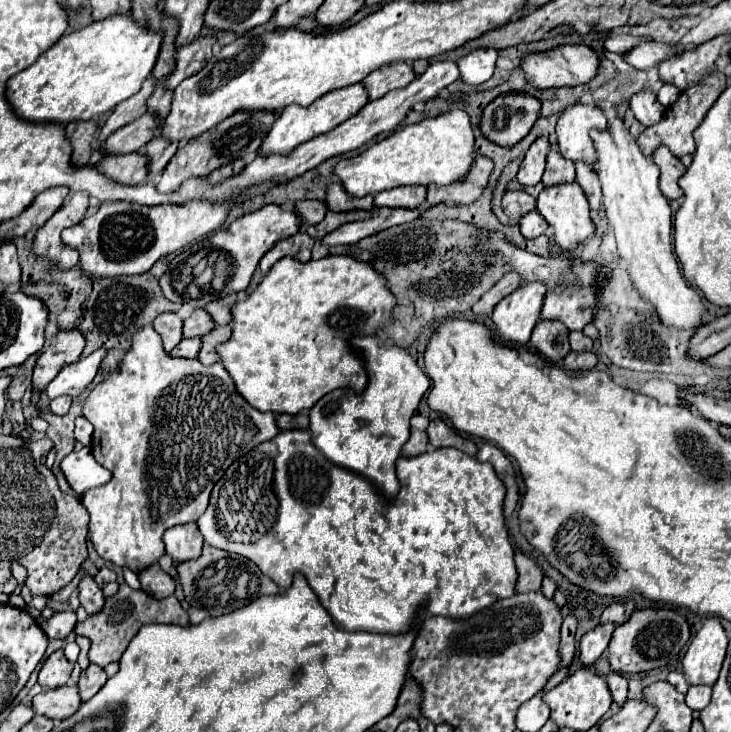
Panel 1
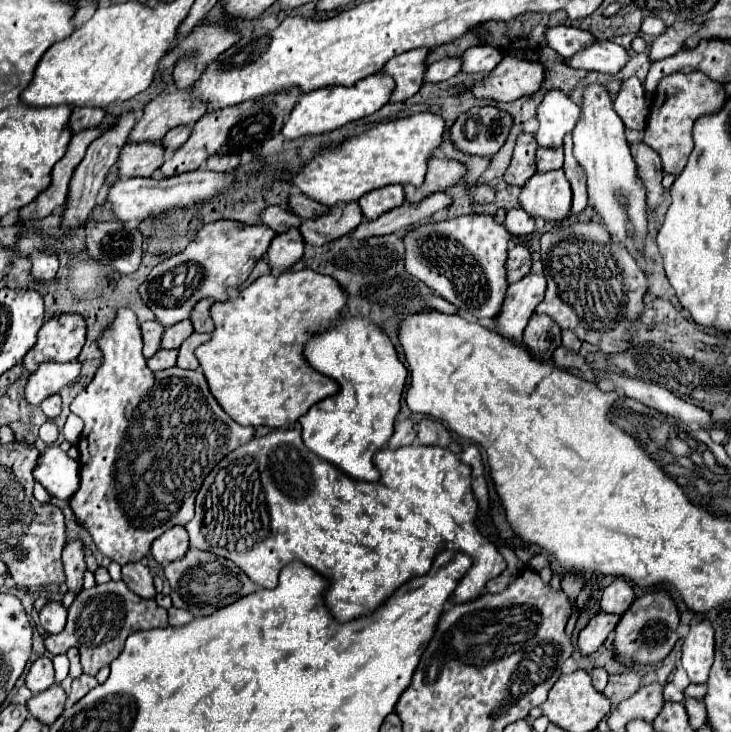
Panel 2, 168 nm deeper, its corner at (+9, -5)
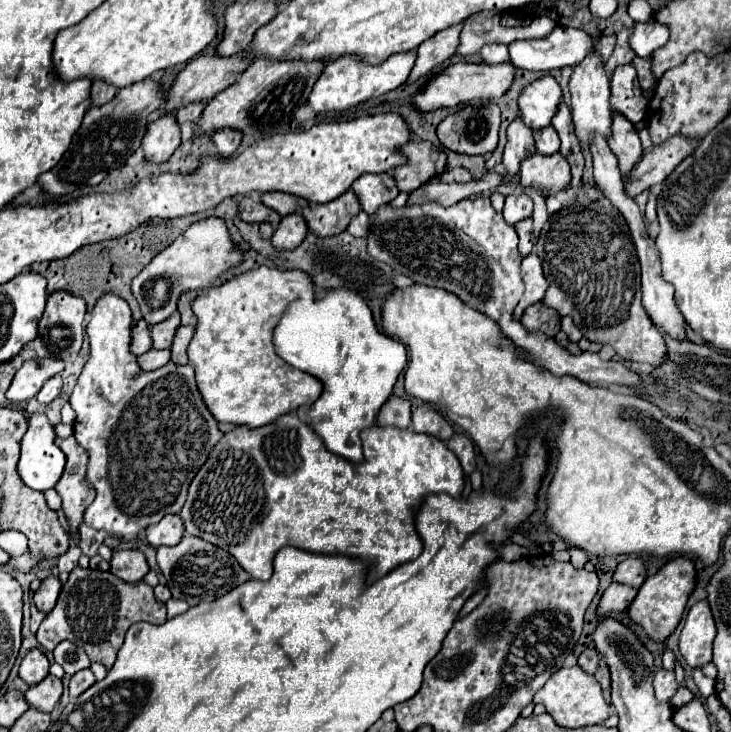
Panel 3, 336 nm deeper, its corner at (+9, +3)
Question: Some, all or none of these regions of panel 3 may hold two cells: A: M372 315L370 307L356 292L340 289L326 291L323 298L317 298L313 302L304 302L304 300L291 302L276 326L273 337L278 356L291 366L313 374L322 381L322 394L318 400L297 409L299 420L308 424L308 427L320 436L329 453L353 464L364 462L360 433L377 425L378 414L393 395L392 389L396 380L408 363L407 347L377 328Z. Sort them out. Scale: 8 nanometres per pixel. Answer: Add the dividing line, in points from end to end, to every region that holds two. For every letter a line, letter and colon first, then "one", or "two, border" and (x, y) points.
A: one

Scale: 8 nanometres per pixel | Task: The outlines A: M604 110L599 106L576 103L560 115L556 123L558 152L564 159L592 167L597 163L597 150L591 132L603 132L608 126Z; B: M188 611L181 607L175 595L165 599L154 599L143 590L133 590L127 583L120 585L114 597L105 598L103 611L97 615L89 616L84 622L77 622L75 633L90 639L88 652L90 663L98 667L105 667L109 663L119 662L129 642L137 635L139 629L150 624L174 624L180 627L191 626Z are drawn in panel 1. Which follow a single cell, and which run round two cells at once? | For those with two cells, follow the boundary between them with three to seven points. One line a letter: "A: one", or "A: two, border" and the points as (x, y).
A: one
B: one

